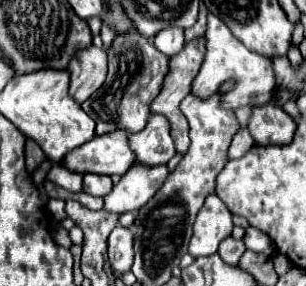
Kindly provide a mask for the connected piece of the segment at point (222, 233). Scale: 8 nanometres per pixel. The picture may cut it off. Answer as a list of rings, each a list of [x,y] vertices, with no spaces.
[[[209,194],[193,224],[189,254],[193,258],[215,254],[219,242],[231,236],[231,230],[233,230],[231,212],[217,194]]]

